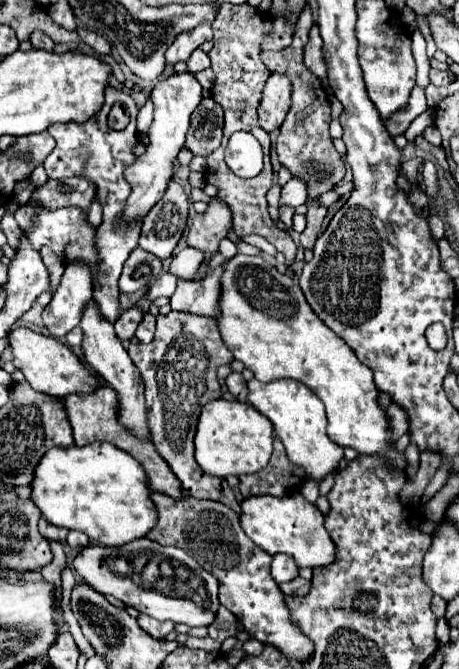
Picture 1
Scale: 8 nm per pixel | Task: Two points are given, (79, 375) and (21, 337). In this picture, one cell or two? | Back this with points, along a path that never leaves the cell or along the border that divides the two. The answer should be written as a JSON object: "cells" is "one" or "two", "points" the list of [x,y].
{"cells":"one","points":[[51,355]]}

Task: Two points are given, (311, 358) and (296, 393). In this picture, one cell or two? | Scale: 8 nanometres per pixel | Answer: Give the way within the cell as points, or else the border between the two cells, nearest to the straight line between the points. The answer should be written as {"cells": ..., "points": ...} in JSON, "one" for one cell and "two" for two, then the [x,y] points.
{"cells":"two","points":[[259,380],[269,383],[276,379],[290,378],[303,383],[312,393],[316,394],[316,397],[320,398],[320,401],[323,401],[327,419]]}

